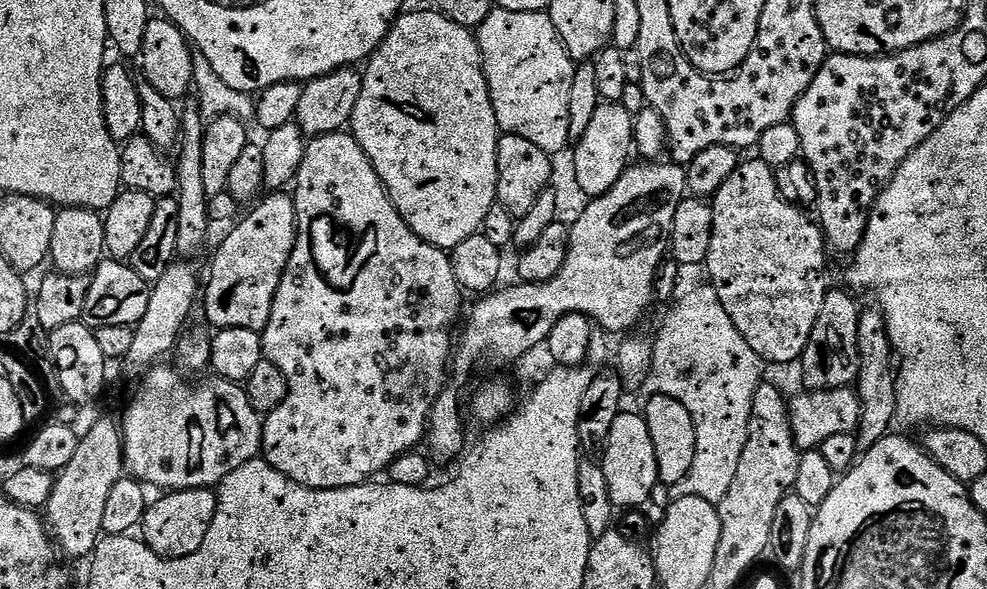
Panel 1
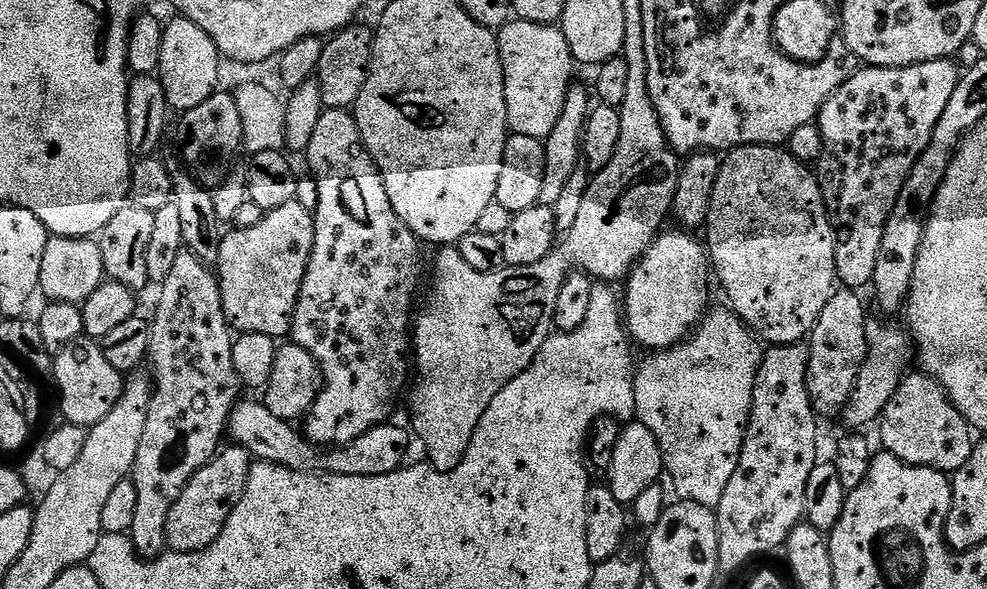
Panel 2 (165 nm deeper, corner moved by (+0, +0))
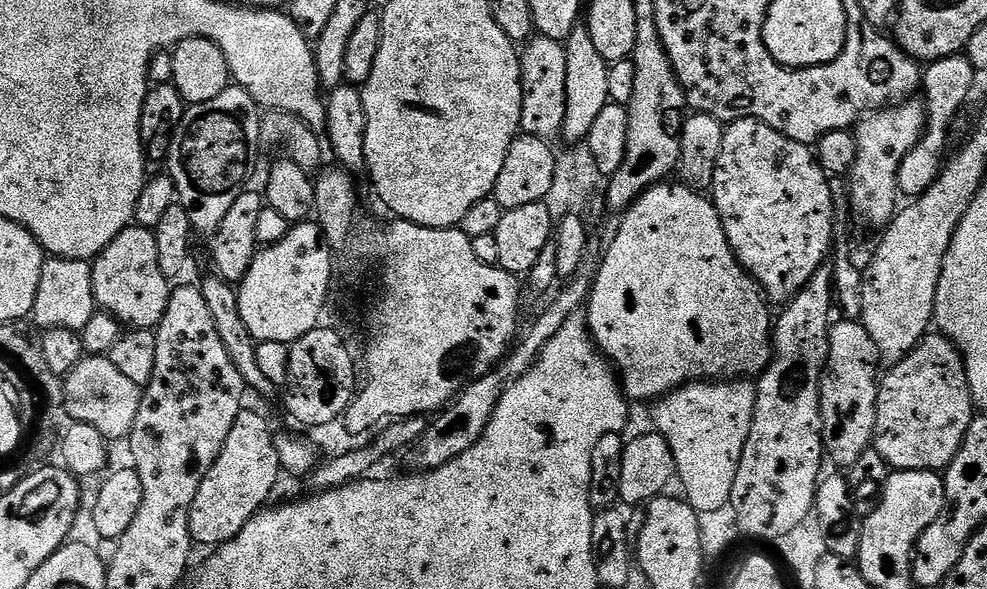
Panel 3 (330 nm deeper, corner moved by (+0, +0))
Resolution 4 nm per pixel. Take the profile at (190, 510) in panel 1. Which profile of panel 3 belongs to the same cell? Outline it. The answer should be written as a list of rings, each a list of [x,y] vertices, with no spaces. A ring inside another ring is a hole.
[[[242,410],[238,414],[230,430],[230,438],[226,438],[214,466],[210,466],[206,478],[202,478],[202,486],[198,486],[198,494],[194,494],[194,502],[190,506],[190,534],[197,545],[219,546],[233,540],[242,526],[246,526],[246,522],[250,522],[250,518],[271,501],[268,499],[271,498],[280,476],[282,477],[274,431],[258,413],[248,411]]]

